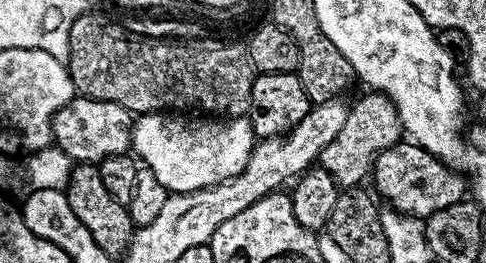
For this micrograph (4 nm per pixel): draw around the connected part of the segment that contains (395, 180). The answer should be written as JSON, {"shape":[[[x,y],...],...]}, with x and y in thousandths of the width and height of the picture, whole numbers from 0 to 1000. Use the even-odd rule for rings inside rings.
{"shape":[[[848,532],[815,540],[802,570],[792,570],[778,593],[763,650],[765,692],[765,719],[786,757],[792,749],[807,795],[868,837],[912,791],[928,791],[928,776],[944,776],[961,738],[957,665],[924,643],[893,586]]]}

